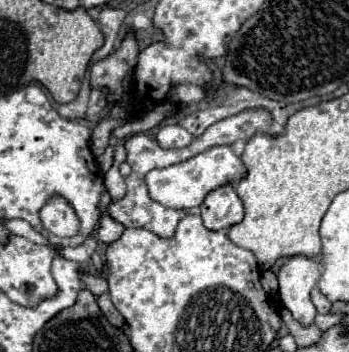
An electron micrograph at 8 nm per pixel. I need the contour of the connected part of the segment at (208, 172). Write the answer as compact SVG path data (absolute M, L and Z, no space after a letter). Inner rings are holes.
M219 145L219 147L211 147L183 163L165 167L165 169L153 169L145 179L147 179L147 187L149 187L149 195L153 199L157 199L161 205L165 207L173 207L173 209L197 209L201 207L201 203L205 201L205 197L223 187L223 185L235 185L241 179L247 177L247 169L241 161L241 157L237 157L233 153L231 147L227 145Z

